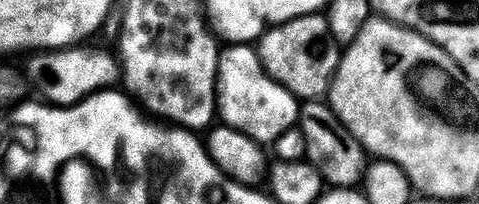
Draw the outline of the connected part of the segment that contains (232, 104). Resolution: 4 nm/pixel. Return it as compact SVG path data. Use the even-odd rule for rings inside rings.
M227 46L219 54L219 86L217 89L217 116L226 127L253 138L264 146L274 145L283 134L300 123L300 101L285 86L281 86L263 69L258 51L251 46Z

